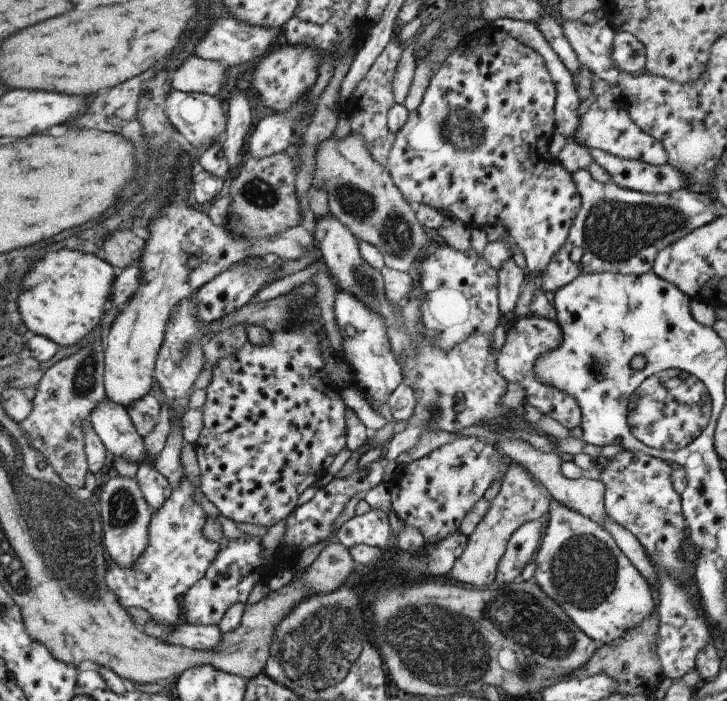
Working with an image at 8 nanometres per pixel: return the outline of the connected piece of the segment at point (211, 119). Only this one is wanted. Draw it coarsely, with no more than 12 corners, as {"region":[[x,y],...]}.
{"region":[[172,89],[169,123],[193,148],[222,140],[226,114],[204,93]]}

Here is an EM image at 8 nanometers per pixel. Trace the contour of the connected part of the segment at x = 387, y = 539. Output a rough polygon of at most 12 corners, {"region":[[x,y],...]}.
{"region":[[379,509],[353,516],[335,535],[347,550],[395,545],[387,516]]}

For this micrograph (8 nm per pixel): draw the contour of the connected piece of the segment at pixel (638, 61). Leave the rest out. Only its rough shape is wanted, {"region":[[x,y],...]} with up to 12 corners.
{"region":[[619,31],[611,44],[614,66],[639,74],[644,47],[634,35]]}

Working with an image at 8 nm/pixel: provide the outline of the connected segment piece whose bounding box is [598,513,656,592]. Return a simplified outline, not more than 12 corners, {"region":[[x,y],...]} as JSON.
{"region":[[606,513],[598,526],[656,592],[656,573],[644,549]]}

